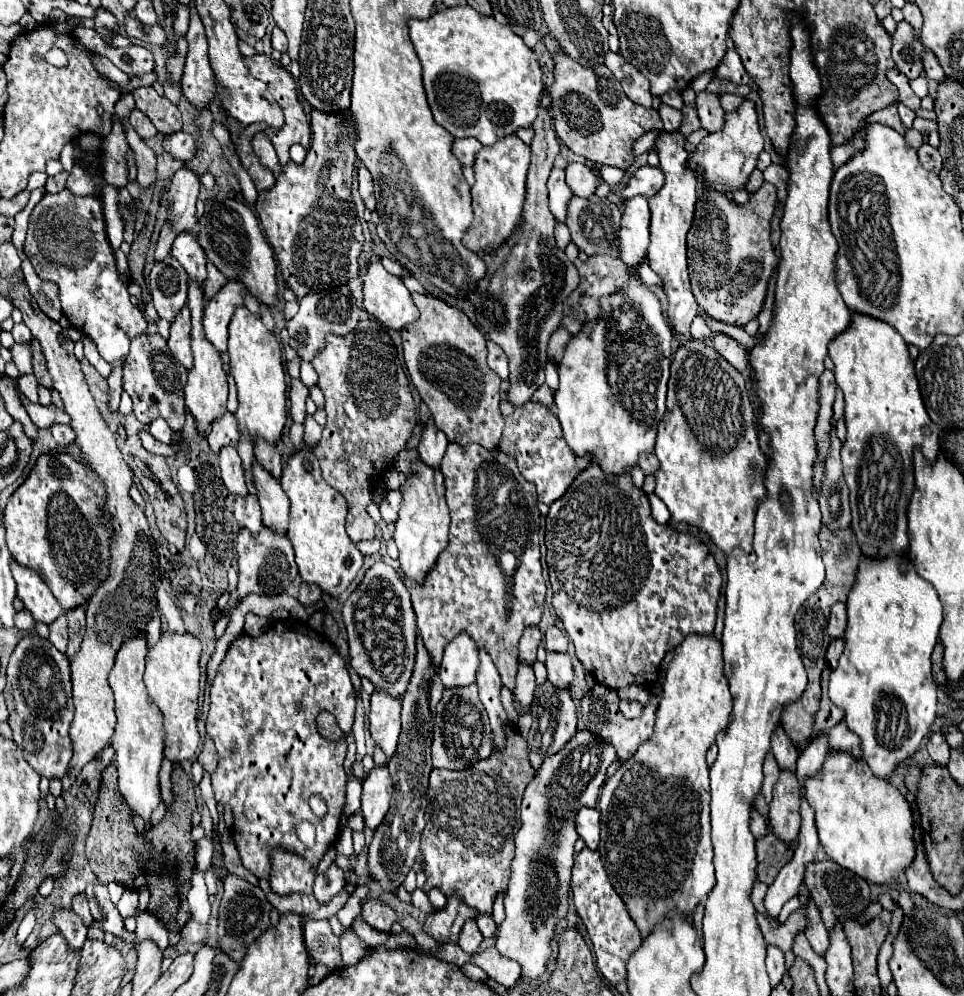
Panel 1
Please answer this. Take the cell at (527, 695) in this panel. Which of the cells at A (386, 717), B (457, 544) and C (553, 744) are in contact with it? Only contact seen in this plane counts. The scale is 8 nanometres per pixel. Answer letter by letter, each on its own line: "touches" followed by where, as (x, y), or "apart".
A: apart
B: touches (516, 676)
C: touches (533, 696)

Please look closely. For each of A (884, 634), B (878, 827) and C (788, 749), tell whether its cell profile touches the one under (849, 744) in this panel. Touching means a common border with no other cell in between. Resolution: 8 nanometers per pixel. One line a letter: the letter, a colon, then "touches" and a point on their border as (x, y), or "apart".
A: touches (855, 734)
B: touches (846, 751)
C: apart

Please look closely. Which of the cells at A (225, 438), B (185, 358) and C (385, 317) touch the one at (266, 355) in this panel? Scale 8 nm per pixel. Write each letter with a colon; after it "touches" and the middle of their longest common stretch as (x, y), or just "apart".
A: touches (236, 421)
B: apart
C: apart

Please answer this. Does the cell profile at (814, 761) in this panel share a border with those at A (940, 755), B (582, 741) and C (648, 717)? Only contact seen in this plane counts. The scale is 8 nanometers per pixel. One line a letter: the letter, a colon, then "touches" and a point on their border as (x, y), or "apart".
A: apart
B: apart
C: apart

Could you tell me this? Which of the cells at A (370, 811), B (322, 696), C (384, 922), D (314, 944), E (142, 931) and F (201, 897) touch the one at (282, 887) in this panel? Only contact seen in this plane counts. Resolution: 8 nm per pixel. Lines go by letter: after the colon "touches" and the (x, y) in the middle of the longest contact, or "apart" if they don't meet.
A: apart
B: touches (292, 853)
C: apart
D: apart
E: apart
F: apart

